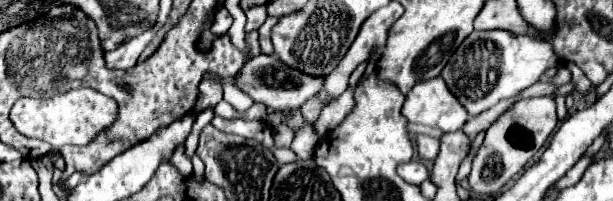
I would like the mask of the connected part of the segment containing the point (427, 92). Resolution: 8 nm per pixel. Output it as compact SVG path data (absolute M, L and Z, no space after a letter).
M438 76L418 82L406 96L402 116L408 122L440 128L442 132L462 130L468 122L466 108L452 96L446 82Z

